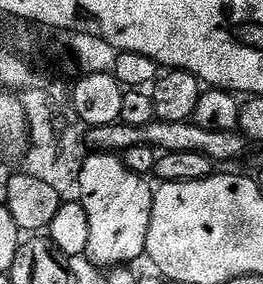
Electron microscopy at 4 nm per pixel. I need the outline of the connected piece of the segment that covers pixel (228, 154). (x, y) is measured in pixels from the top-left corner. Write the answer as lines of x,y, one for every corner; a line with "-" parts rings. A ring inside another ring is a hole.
157,120
152,124
143,126
127,126
120,122
111,126
99,126
88,129
87,140
92,147
97,150
104,150
114,154
123,154
131,146
148,144
156,146
161,152
178,152
184,150
190,154
207,154
218,165
225,164
228,160
237,160
245,152
247,141
240,131
224,132
223,130
203,130
203,126
190,121
183,122
163,122

